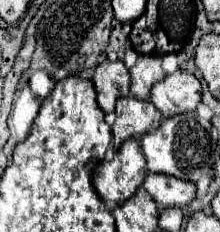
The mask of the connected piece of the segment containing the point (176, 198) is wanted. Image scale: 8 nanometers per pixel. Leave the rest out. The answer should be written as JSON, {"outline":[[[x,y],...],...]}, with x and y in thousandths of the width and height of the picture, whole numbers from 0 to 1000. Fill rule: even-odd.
{"outline":[[[673,754],[645,806],[727,892],[845,892],[891,841],[882,789],[836,789],[836,772],[782,772],[764,754]]]}

